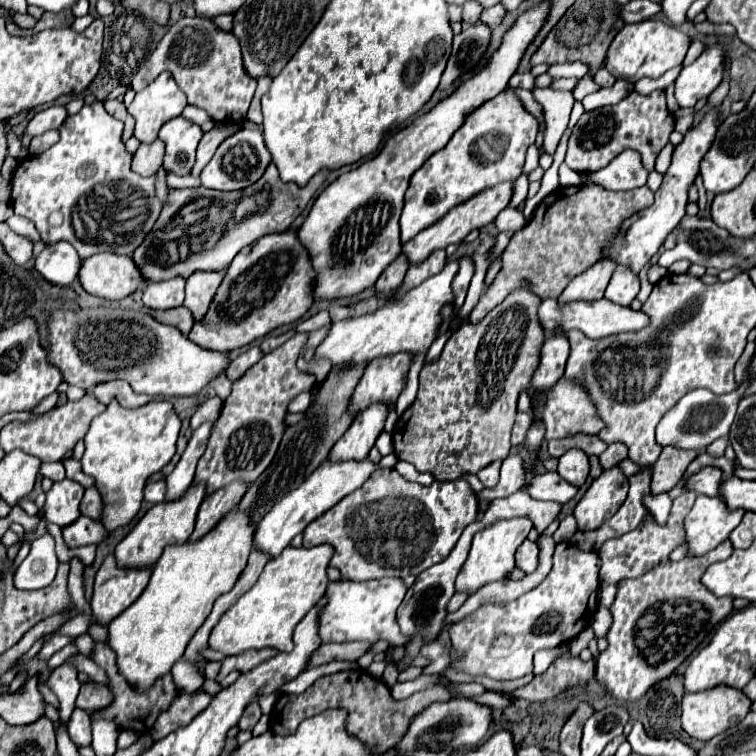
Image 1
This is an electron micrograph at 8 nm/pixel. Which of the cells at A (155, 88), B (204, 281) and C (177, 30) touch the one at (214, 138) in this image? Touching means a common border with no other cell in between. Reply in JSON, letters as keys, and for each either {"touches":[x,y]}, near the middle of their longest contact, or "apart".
{"A":"apart","B":"apart","C":{"touches":[232,122]}}

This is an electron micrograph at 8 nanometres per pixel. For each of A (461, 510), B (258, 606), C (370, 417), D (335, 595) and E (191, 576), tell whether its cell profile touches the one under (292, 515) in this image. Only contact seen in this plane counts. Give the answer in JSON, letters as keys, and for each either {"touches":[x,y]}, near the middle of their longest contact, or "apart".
{"A":{"touches":[346,496]},"B":{"touches":[280,552]},"C":{"touches":[346,460]},"D":"apart","E":{"touches":[252,537]}}

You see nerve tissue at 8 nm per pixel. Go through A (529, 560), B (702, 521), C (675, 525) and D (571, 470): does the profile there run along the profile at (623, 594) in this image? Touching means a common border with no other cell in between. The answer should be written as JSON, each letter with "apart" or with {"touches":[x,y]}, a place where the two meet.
{"A":"apart","B":{"touches":[709,551]},"C":{"touches":[643,573]},"D":"apart"}

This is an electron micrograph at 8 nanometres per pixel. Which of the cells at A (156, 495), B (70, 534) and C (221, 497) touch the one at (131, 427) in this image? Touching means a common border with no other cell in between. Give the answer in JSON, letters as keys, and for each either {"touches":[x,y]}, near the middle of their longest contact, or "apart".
{"A":{"touches":[143,490]},"B":{"touches":[104,526]},"C":"apart"}

